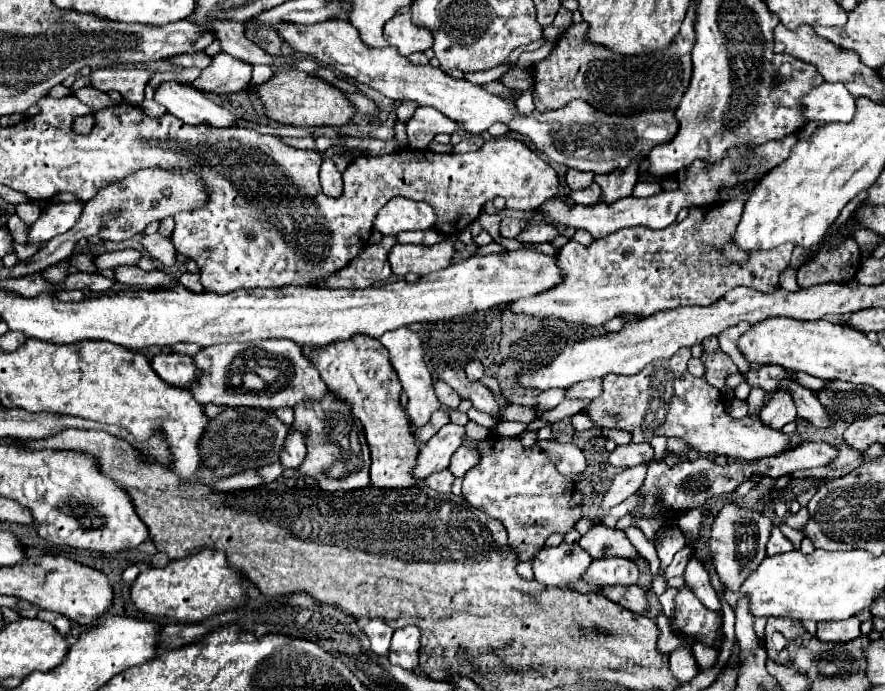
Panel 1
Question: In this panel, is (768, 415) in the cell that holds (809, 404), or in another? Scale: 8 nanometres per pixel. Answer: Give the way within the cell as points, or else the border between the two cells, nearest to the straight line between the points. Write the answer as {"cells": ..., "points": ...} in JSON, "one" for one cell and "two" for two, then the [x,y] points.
{"cells":"two","points":[[779,387],[782,387],[783,389],[788,389],[790,391],[790,394],[792,395],[797,410],[797,417]]}

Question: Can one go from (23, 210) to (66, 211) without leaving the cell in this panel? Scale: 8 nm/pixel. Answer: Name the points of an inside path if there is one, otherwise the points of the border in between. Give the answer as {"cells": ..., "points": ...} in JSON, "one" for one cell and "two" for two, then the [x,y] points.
{"cells":"two","points":[[28,228],[31,227],[31,225],[34,225],[34,222],[38,220],[42,210]]}

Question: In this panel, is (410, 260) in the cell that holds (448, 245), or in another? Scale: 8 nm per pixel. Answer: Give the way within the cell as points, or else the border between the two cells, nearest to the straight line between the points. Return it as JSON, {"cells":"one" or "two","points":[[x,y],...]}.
{"cells":"one","points":[[418,261]]}

